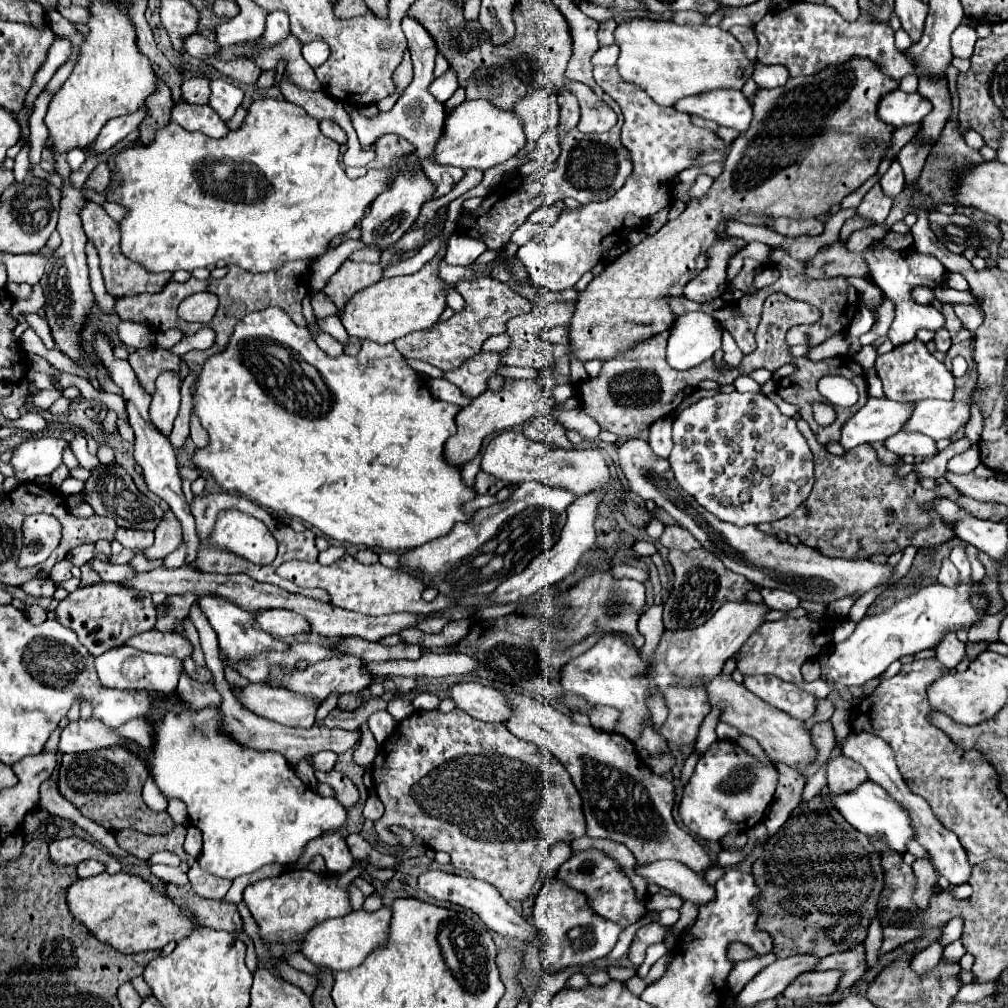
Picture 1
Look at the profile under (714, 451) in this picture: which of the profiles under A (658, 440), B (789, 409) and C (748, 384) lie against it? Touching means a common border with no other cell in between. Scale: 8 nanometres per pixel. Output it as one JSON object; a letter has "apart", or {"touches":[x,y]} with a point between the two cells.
{"A":{"touches":[671,438]},"B":{"touches":[778,407]},"C":{"touches":[748,392]}}

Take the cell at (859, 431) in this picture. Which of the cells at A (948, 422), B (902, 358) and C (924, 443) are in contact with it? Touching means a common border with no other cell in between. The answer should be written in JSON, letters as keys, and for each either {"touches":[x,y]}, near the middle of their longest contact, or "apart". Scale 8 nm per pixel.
{"A":{"touches":[908,417]},"B":{"touches":[897,401]},"C":{"touches":[890,436]}}

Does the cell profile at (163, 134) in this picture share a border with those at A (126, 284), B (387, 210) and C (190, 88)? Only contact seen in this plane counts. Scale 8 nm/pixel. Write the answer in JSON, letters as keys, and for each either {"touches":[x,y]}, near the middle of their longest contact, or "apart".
{"A":{"touches":[135,260]},"B":{"touches":[384,191]},"C":"apart"}

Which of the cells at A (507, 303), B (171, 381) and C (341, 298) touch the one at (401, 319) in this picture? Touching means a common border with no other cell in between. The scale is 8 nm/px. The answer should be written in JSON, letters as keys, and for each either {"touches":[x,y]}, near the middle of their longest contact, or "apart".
{"A":{"touches":[416,330]},"B":"apart","C":{"touches":[356,293]}}

